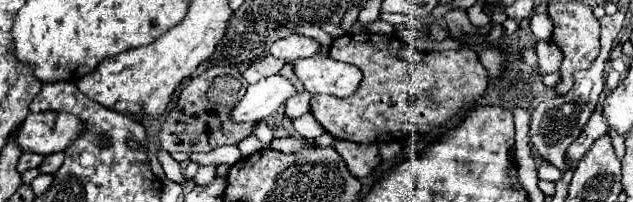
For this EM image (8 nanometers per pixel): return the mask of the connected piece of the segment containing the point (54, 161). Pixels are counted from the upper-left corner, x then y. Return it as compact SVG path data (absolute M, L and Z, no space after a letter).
M57 152L57 154L45 156L45 160L43 160L43 164L39 168L41 168L43 174L55 174L61 168L63 160L65 160L65 154L63 152Z

